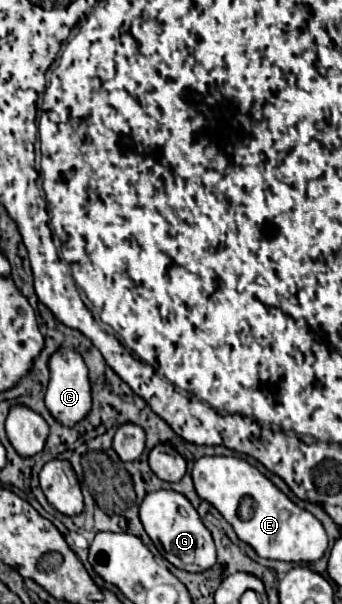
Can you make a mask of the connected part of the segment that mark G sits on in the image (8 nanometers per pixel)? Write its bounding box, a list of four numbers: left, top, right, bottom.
[140,490,216,572]

